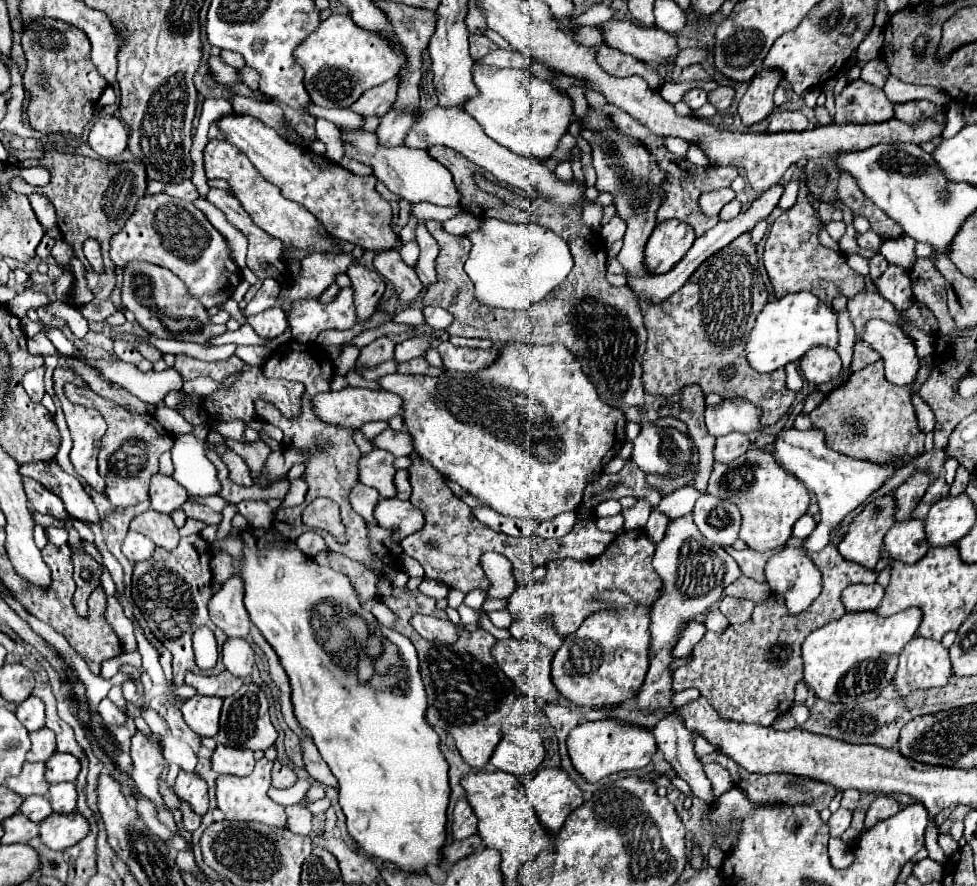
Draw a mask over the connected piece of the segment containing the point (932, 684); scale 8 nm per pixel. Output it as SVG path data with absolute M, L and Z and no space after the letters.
M915 636L899 654L899 666L891 680L901 698L917 688L941 688L951 676L949 650L941 642Z

